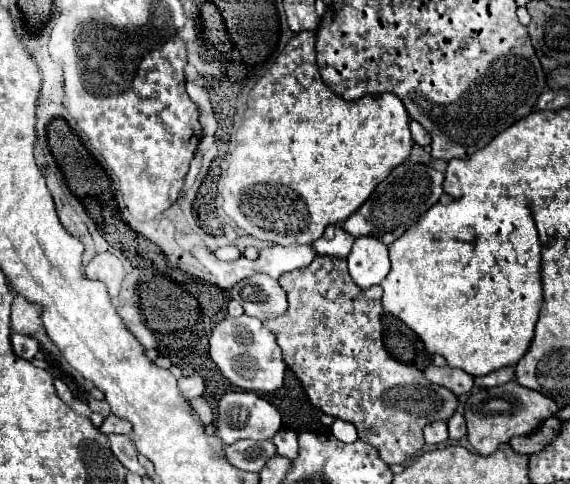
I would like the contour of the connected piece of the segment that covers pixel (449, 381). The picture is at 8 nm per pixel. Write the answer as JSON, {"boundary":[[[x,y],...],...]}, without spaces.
{"boundary":[[[428,365],[426,367],[426,377],[436,383],[436,385],[442,385],[450,391],[454,391],[456,395],[464,395],[464,393],[470,393],[472,385],[474,385],[474,377],[464,373],[462,369],[452,369],[452,367],[436,367],[436,365]]]}

